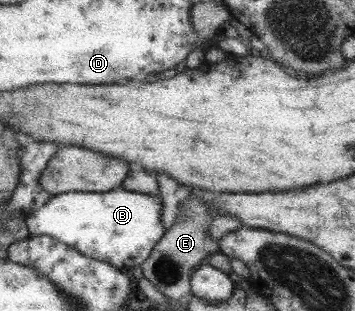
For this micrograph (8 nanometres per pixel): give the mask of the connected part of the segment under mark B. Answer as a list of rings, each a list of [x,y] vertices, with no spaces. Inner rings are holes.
[[[119,187],[104,193],[70,192],[50,196],[44,205],[31,209],[23,220],[27,226],[29,237],[49,236],[74,248],[84,257],[103,261],[118,269],[122,267],[130,269],[134,265],[140,266],[145,261],[150,255],[153,245],[156,245],[156,242],[165,233],[166,230],[158,220],[161,208],[162,203],[158,202],[154,196],[128,192]]]

